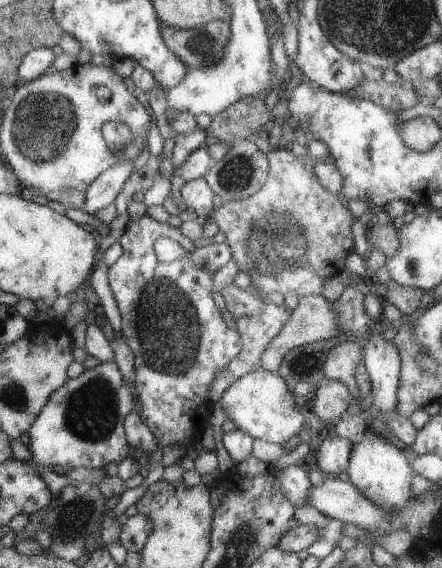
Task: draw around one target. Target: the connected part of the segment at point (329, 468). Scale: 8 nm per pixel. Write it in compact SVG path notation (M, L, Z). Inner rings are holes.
M345 437L330 438L322 442L316 468L323 475L328 476L336 476L342 472L347 473L355 444L355 438L348 439Z

